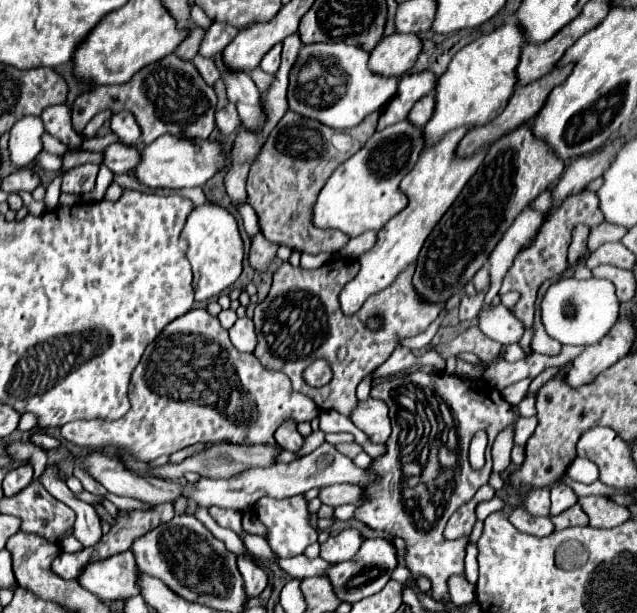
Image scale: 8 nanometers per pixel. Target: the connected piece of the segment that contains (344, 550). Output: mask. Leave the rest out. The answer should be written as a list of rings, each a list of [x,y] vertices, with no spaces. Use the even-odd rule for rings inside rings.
[[[343,530],[337,536],[329,536],[327,542],[321,544],[321,558],[333,564],[351,560],[363,544],[363,536],[359,530]]]

